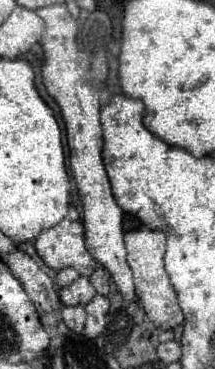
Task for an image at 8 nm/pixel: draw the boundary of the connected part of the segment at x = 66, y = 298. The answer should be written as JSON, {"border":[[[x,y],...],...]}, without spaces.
{"border":[[[78,276],[74,284],[60,290],[60,298],[64,304],[88,304],[94,296],[96,296],[96,290],[86,276]]]}

